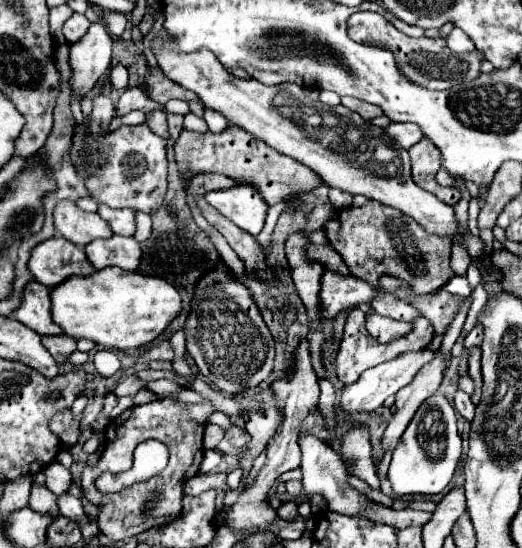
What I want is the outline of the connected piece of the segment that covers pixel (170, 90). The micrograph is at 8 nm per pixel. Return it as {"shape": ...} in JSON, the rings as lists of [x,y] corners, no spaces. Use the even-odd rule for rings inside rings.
{"shape":[[[148,67],[148,75],[146,75],[146,87],[148,93],[154,101],[158,103],[166,103],[168,99],[184,99],[184,101],[194,101],[198,99],[196,93],[190,93],[188,89],[178,87],[176,83],[166,83],[166,75],[160,69],[150,69]]]}

